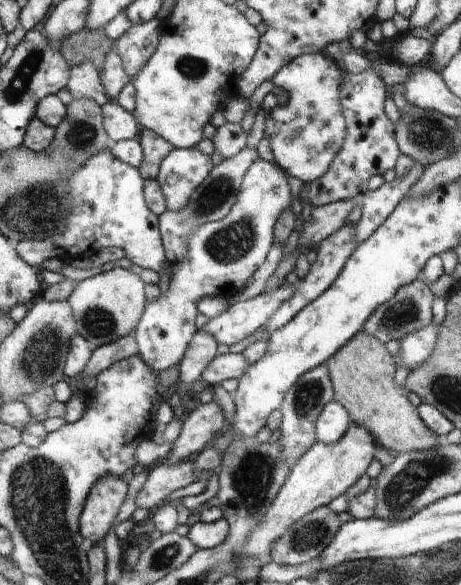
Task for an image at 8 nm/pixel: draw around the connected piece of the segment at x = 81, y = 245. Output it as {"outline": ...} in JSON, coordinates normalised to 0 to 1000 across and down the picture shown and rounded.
{"outline":[[[239,250],[208,262],[187,285],[161,296],[152,320],[161,361],[148,374],[143,398],[95,412],[61,409],[35,419],[61,450],[82,460],[95,453],[95,446],[126,439],[148,453],[165,443],[200,441],[230,422],[260,422],[304,456],[330,460],[343,468],[354,463],[362,427],[356,422],[347,368],[338,368],[321,352],[304,287],[260,272]]]}

